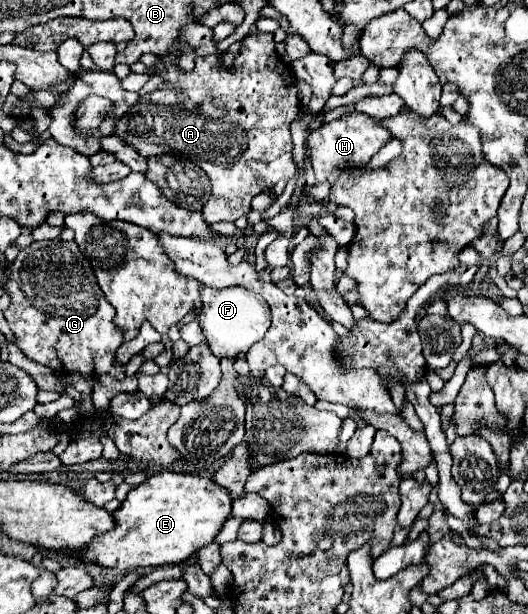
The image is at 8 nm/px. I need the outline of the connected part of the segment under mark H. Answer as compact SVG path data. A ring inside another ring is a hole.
M350 111L330 123L322 123L318 129L314 129L308 137L308 157L312 163L312 169L316 173L316 183L324 183L334 169L342 167L356 167L356 165L366 165L390 139L392 133L380 125L382 119L370 117L366 113Z

